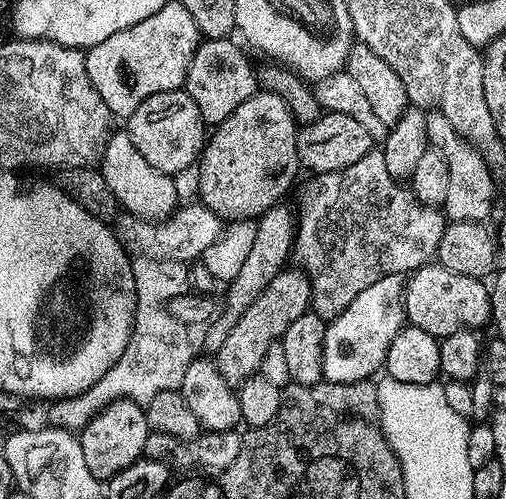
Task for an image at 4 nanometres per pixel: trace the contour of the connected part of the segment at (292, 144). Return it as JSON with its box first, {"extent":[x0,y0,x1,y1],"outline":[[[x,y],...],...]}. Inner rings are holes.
{"extent":[196,90,301,222],"outline":[[[258,90],[250,98],[246,98],[246,102],[242,102],[242,106],[238,106],[238,110],[234,110],[234,114],[230,114],[230,118],[226,118],[221,124],[215,125],[214,131],[216,132],[207,137],[204,145],[204,150],[200,154],[198,161],[198,169],[200,173],[196,176],[196,184],[200,187],[200,196],[198,196],[199,203],[205,204],[208,209],[211,210],[216,216],[220,217],[221,221],[231,222],[233,220],[256,220],[264,215],[265,212],[269,212],[270,209],[277,207],[281,203],[280,200],[288,191],[293,188],[297,183],[296,171],[301,171],[301,165],[299,162],[298,150],[296,149],[296,136],[297,136],[298,123],[296,122],[293,114],[287,108],[286,102],[278,96],[278,94]]]}

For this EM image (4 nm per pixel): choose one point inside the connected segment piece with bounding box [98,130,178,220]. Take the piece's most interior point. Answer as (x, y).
(138, 188)

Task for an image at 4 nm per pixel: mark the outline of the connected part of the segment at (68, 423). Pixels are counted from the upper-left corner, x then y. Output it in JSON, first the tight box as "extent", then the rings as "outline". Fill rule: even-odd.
{"extent":[46,320,180,434],"outline":[[[133,320],[132,337],[128,339],[128,345],[122,358],[118,358],[118,362],[94,386],[90,386],[90,390],[86,390],[80,396],[71,396],[69,400],[51,401],[47,405],[48,420],[46,420],[46,424],[50,428],[61,428],[66,432],[79,434],[105,408],[110,408],[117,402],[131,402],[147,406],[158,394],[177,391],[180,382],[180,372],[170,372],[168,368],[164,370],[164,368],[154,368],[154,366],[150,366],[150,368],[142,366],[142,362],[140,362],[140,323]]]}

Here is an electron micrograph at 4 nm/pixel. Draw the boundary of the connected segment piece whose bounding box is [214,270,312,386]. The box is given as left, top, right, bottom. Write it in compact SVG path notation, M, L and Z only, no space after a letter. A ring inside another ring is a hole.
M285 270L278 273L274 282L254 298L250 310L238 318L234 330L230 330L230 335L226 337L226 342L214 354L214 359L222 378L228 384L239 386L245 380L257 375L260 370L262 358L266 358L266 350L279 341L290 322L302 318L304 312L309 311L312 303L312 287L307 276L298 270Z

